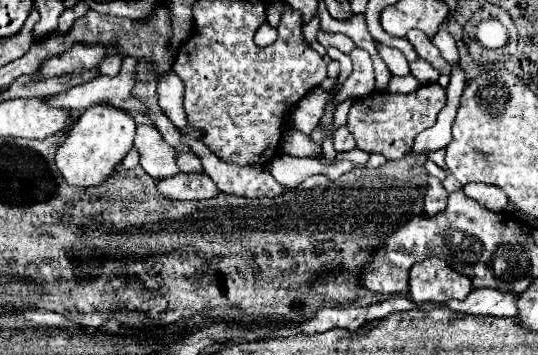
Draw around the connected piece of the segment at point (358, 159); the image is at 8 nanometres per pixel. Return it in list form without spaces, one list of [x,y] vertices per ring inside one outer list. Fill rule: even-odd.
[[[353,148],[353,150],[349,150],[349,152],[337,152],[337,156],[335,156],[333,162],[325,162],[323,156],[317,156],[317,160],[319,160],[321,164],[337,164],[337,162],[341,162],[341,160],[351,160],[353,164],[363,166],[363,164],[369,160],[369,154],[363,152],[363,150],[359,150],[359,148]]]

